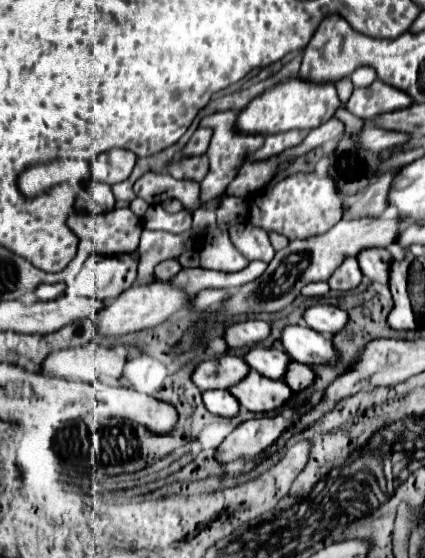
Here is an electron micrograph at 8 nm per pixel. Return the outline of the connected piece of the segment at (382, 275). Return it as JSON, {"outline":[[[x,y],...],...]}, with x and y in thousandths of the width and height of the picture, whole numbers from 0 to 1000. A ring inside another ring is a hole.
{"outline":[[[861,444],[842,452],[838,459],[847,484],[856,495],[866,495],[875,505],[913,509],[913,477],[922,470],[922,459],[904,444]]]}

